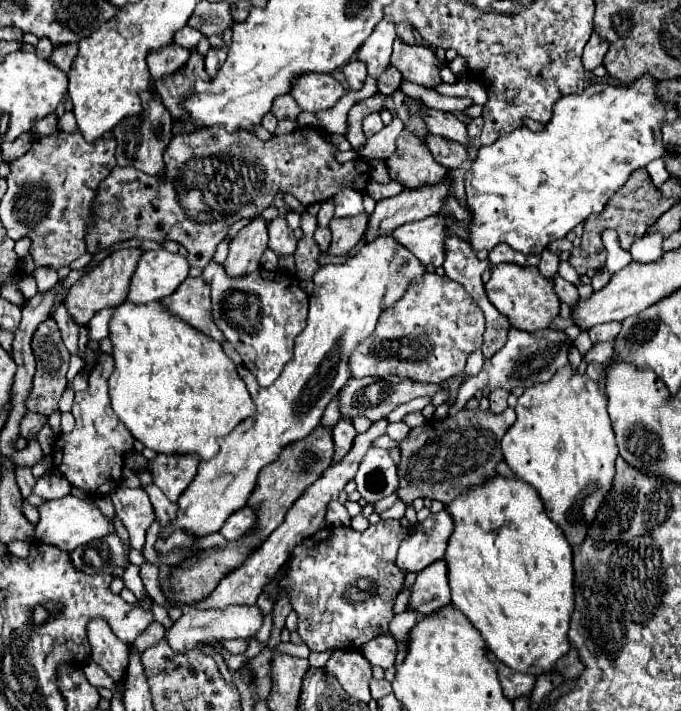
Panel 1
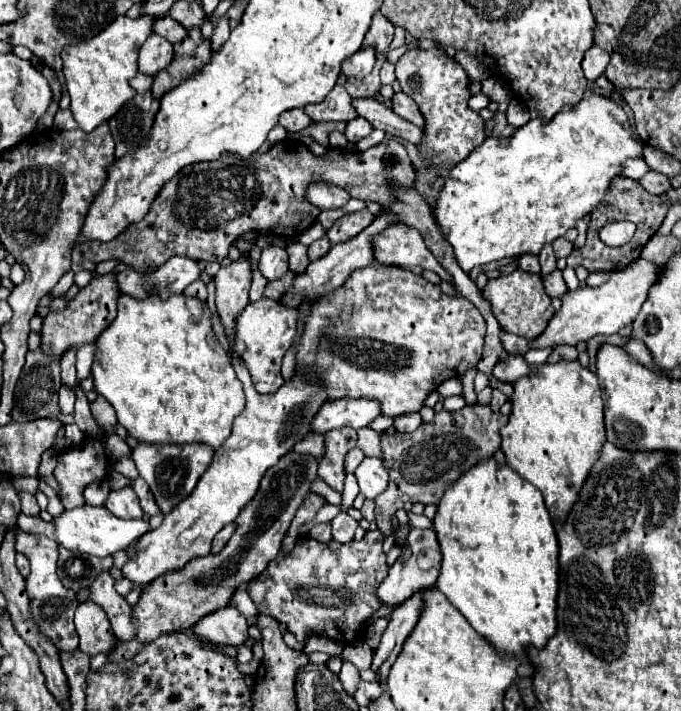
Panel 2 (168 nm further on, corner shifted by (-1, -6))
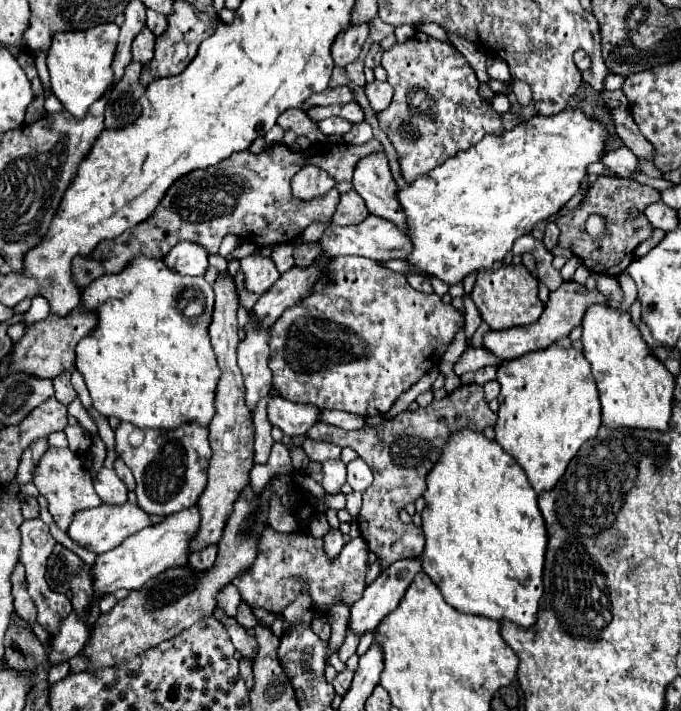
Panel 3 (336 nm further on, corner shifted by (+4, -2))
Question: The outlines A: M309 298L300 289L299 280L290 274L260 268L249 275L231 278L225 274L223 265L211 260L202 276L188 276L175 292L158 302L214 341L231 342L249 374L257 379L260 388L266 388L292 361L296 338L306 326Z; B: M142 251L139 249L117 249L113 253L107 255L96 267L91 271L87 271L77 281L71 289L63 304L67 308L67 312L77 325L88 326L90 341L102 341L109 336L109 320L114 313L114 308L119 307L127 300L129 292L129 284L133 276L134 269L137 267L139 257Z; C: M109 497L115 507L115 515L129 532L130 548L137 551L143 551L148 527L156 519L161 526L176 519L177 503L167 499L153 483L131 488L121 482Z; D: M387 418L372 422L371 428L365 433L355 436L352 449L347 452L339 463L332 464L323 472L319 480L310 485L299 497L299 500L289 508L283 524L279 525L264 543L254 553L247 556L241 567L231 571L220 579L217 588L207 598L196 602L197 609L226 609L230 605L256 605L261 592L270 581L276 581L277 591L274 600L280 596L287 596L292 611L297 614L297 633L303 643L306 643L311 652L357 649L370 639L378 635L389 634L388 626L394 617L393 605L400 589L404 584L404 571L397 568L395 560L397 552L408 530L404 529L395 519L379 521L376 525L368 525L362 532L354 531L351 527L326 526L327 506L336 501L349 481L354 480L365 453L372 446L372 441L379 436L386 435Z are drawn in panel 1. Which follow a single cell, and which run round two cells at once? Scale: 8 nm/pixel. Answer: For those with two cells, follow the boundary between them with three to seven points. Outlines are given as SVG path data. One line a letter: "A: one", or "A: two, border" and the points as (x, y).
A: two, border (202, 275), (209, 283), (212, 318), (226, 340)
B: two, border (113, 308), (103, 308), (88, 322), (88, 325)
C: two, border (142, 487), (150, 503), (156, 518)
D: two, border (325, 525), (323, 528), (307, 536), (290, 552), (285, 564), (271, 580)

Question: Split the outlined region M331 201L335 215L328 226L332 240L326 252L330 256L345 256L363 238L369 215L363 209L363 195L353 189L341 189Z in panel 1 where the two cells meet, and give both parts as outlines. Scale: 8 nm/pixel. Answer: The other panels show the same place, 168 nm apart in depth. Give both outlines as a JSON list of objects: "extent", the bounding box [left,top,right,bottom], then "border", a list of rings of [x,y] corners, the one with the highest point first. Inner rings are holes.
[{"extent":[331,188,364,218],"border":[[[350,188],[341,189],[331,198],[336,218],[360,216],[364,213],[363,195]]]},{"extent":[326,213,369,256],"border":[[[360,213],[360,216],[336,218],[334,215],[329,222],[332,240],[326,251],[330,256],[348,255],[361,241],[365,233],[369,215]]]}]

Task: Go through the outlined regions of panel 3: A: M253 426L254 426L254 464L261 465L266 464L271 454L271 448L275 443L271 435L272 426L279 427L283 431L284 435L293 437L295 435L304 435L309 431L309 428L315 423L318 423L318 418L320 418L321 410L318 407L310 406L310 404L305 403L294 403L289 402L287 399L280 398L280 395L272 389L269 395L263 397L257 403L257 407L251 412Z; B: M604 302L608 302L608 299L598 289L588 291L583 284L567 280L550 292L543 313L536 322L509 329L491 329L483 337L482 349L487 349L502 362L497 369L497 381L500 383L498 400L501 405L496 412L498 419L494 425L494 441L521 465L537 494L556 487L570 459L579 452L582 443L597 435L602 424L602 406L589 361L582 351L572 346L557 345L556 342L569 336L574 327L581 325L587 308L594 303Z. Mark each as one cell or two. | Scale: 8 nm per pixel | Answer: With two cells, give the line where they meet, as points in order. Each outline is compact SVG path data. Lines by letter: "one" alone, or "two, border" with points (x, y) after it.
A: two, border (279, 396), (275, 396), (266, 405), (266, 418), (273, 425)
B: two, border (555, 342), (544, 348), (521, 353), (515, 358), (502, 362)

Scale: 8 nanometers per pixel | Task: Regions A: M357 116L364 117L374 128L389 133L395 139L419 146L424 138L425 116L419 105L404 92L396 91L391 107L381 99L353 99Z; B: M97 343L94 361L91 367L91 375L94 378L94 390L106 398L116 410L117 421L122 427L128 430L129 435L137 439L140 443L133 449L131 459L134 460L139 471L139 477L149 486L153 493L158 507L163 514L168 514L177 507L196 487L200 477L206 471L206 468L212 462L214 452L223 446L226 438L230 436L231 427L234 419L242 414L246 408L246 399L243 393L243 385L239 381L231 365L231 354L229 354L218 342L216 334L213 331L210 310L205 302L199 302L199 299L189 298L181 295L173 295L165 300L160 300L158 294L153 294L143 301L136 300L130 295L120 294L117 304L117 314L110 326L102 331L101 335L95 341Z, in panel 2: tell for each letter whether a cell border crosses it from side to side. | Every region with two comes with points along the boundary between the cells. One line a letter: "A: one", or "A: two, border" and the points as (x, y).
A: two, border (391, 107), (396, 113), (423, 129)
B: two, border (140, 442), (147, 442), (152, 445), (186, 445), (198, 442), (208, 445), (213, 452)

